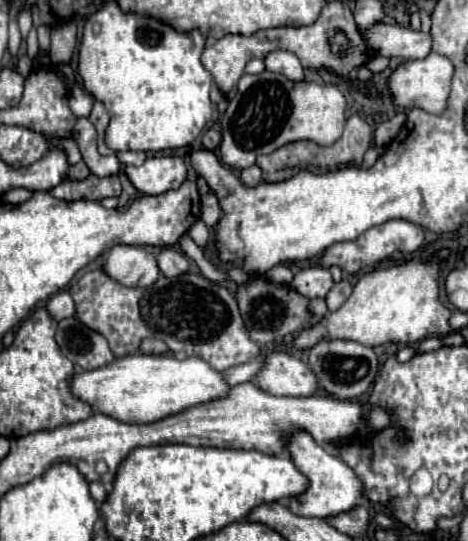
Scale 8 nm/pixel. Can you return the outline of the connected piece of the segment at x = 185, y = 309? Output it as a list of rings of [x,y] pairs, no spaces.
[[[97,268],[93,272],[87,272],[77,284],[73,284],[69,294],[73,296],[73,300],[77,304],[75,316],[83,324],[87,324],[91,330],[103,334],[117,358],[135,354],[139,350],[139,344],[143,338],[163,340],[167,344],[167,348],[171,350],[171,354],[179,360],[187,358],[187,356],[199,356],[199,358],[207,360],[213,368],[219,368],[219,370],[227,370],[231,366],[245,364],[261,354],[261,346],[249,338],[249,332],[243,324],[235,296],[227,288],[221,288],[221,286],[209,282],[201,274],[185,272],[175,278],[161,276],[155,284],[151,284],[147,288],[127,288],[127,286],[121,286],[119,282],[111,280],[101,268]]]

